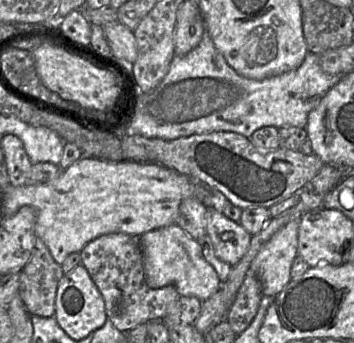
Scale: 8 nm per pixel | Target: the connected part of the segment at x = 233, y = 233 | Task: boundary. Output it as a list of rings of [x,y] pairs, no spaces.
[[[207,208],[207,235],[210,237],[216,257],[235,266],[248,251],[252,235],[239,222],[228,219],[222,212]]]

